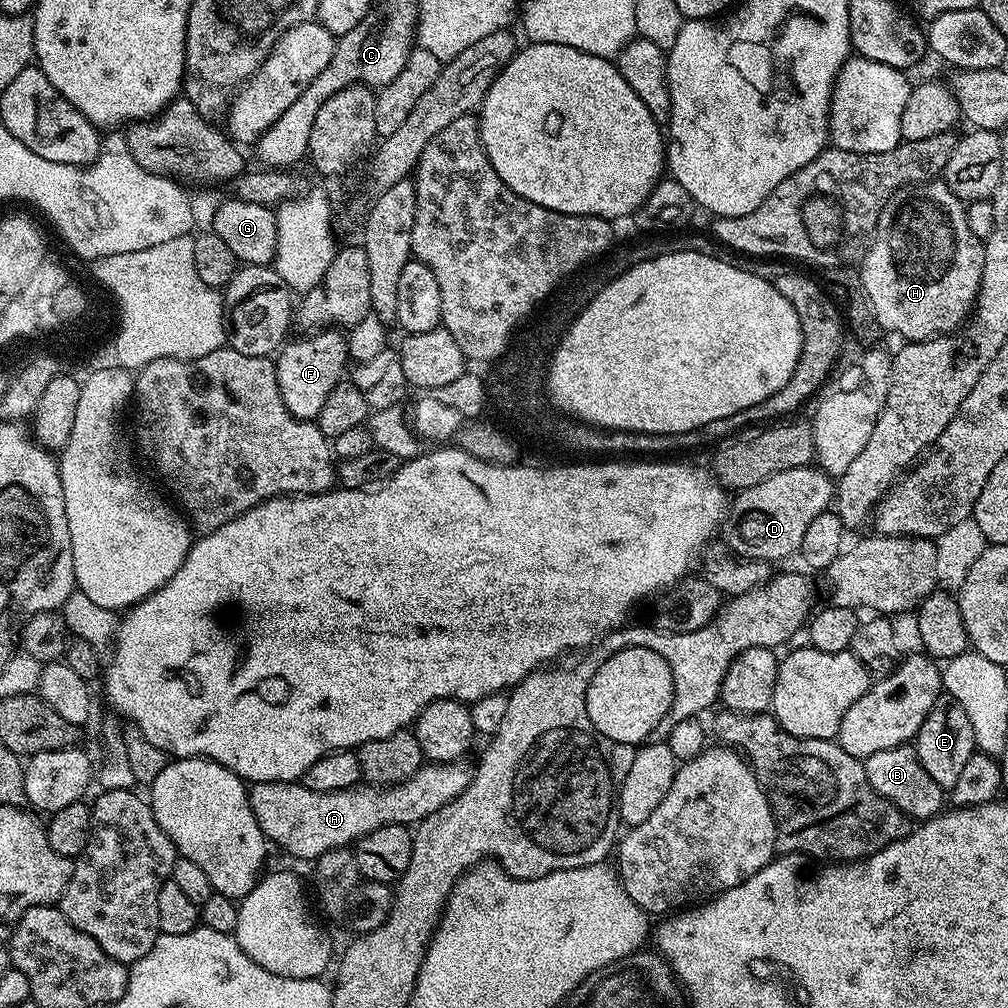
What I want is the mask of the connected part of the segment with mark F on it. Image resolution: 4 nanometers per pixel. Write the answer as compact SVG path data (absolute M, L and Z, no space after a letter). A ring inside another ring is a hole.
M316 330L300 339L304 340L294 341L295 339L293 339L291 342L285 343L275 357L278 390L282 394L282 402L286 402L286 410L290 410L290 414L294 414L294 418L315 421L316 416L322 414L322 406L326 402L326 397L334 391L334 386L338 386L345 379L344 367L349 367L350 364L348 337L340 330Z

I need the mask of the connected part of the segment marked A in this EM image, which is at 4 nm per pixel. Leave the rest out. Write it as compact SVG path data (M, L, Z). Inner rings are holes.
M460 758L448 763L425 762L421 764L415 774L403 780L401 784L377 786L361 782L355 788L334 790L333 792L310 790L303 782L252 784L248 801L254 810L254 818L258 822L258 826L275 847L277 844L278 847L285 848L290 855L297 856L300 860L315 862L322 854L326 854L330 850L355 845L357 840L361 840L374 830L385 828L391 824L415 826L430 814L434 814L434 810L442 810L442 806L446 806L454 798L458 798L458 794L462 794L462 790L466 790L466 786L470 786L474 768L471 763L469 765L463 763L466 762Z

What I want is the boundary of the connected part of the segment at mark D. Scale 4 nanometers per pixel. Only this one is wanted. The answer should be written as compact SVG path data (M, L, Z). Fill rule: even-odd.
M816 466L782 470L778 474L770 474L770 478L758 482L758 486L742 488L735 493L722 536L728 547L742 558L777 562L776 560L790 555L791 552L799 553L803 534L809 528L810 522L823 512L829 511L833 504L834 480L827 472Z

